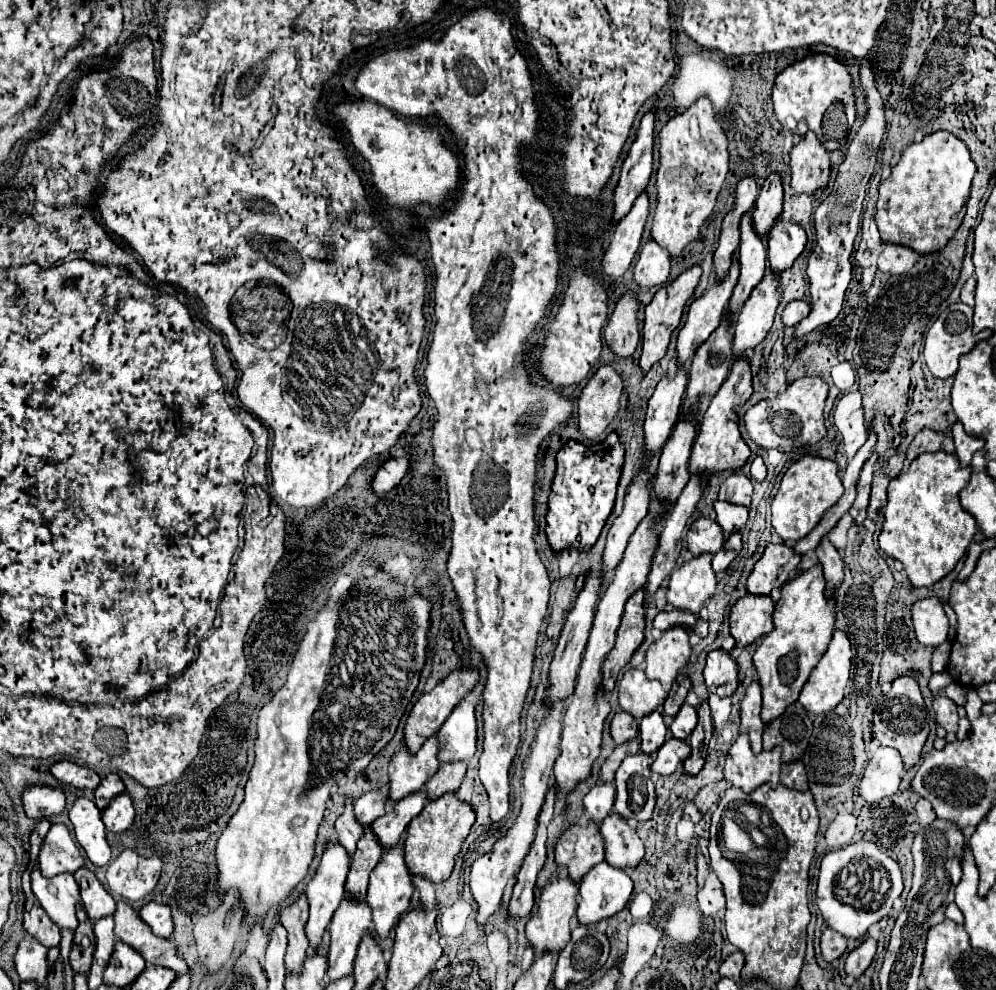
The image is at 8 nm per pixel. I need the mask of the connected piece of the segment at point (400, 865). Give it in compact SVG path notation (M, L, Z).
M402 846L392 848L388 852L384 852L384 856L380 858L380 862L376 864L376 868L370 874L370 884L368 884L368 906L372 910L372 922L374 922L374 930L378 934L378 938L386 940L390 930L394 928L394 924L398 924L400 916L408 910L410 906L410 898L414 892L414 884L412 884L412 876L404 864L404 850Z

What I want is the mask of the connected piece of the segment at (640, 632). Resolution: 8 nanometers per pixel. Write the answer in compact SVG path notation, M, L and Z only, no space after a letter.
M638 590L628 602L622 616L622 624L618 628L616 644L608 652L604 664L602 664L602 684L604 692L612 692L620 668L624 668L634 650L644 640L644 590Z

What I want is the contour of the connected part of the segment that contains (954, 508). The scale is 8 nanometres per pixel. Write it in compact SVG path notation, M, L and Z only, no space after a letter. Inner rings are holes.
M920 454L910 468L888 486L888 504L884 508L884 526L878 536L878 546L884 554L904 564L914 588L934 586L950 574L978 532L974 516L964 512L958 496L960 490L968 486L970 472L970 466L960 466L956 454Z

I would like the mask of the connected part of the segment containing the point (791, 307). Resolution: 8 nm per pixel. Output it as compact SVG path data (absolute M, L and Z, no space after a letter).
M792 300L784 312L782 312L782 322L786 326L796 326L798 322L802 322L806 316L810 314L810 306L804 300Z

